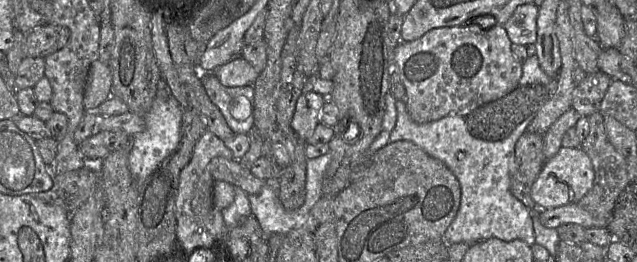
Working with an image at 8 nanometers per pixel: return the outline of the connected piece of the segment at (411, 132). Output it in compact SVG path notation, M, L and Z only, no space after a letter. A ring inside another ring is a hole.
M543 84L519 85L506 96L477 108L466 117L448 115L424 124L414 122L405 103L396 100L397 121L390 134L390 143L400 140L414 143L444 163L460 184L460 206L443 234L446 243L472 245L489 238L521 240L529 246L536 242L534 213L510 191L509 164L518 139L551 96L552 92Z

